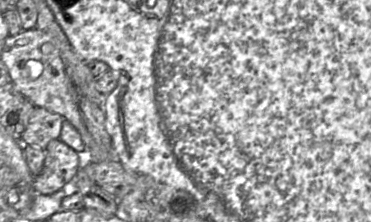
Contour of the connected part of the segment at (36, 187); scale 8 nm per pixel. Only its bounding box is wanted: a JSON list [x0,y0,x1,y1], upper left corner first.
[32,139,80,195]

